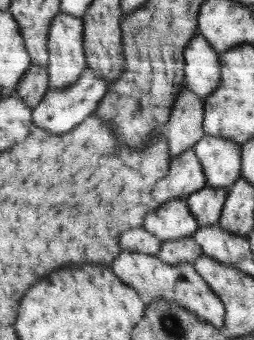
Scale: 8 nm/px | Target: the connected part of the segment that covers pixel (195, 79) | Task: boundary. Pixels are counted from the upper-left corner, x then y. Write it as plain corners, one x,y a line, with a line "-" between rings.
197,34
186,49
185,60
185,88
205,103
221,80
218,55
205,38

